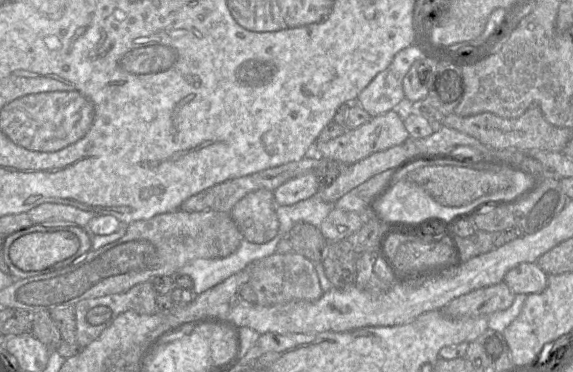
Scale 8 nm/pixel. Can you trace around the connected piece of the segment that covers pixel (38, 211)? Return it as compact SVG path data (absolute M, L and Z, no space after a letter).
M42 203L29 210L27 214L34 223L66 221L76 223L80 227L86 227L94 216L103 215L58 203Z

